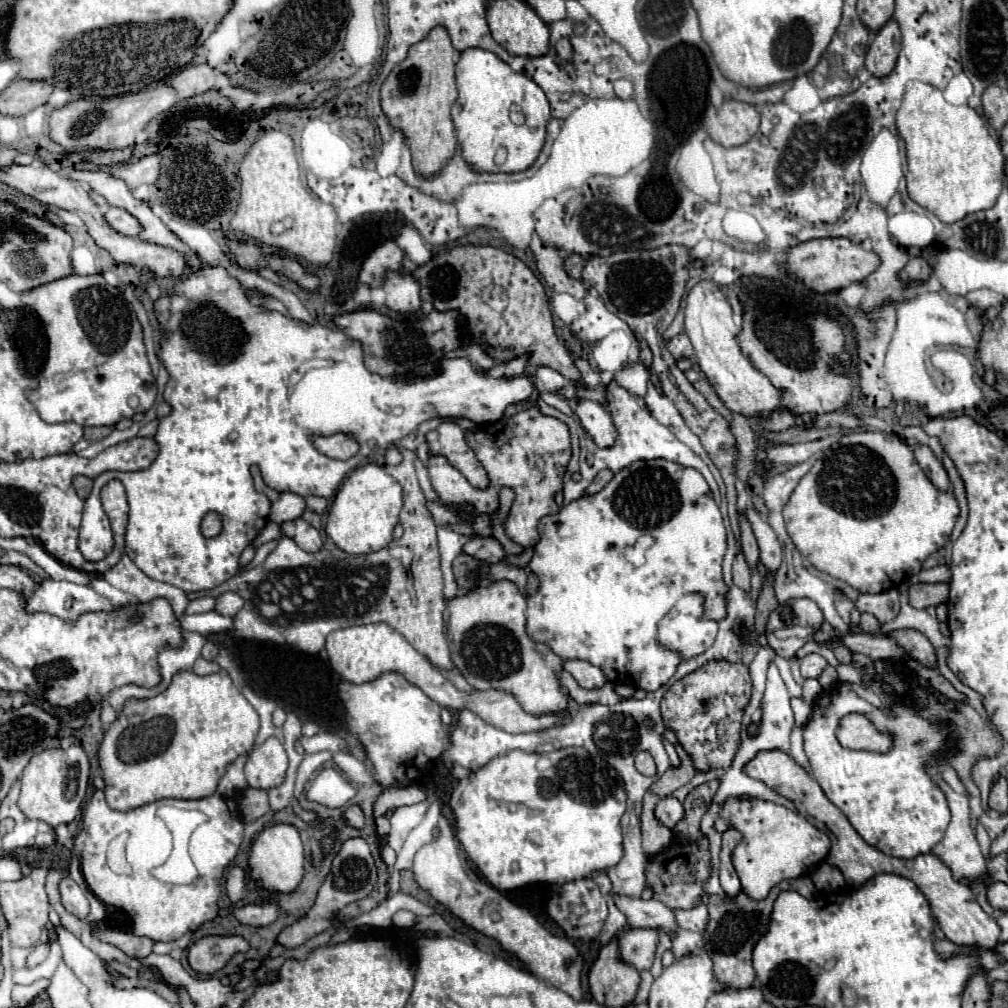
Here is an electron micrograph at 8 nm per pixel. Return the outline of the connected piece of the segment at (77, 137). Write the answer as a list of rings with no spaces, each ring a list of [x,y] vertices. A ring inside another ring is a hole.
[[[160,85],[156,89],[144,89],[138,93],[128,93],[120,97],[94,97],[94,99],[80,99],[64,105],[62,109],[54,109],[50,115],[50,139],[62,145],[64,149],[104,149],[104,151],[114,151],[114,149],[124,149],[132,147],[136,133],[140,133],[150,119],[156,115],[168,111],[174,103],[178,101],[174,89],[170,85]]]

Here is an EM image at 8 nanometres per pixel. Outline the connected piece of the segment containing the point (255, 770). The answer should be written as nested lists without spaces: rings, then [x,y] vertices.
[[[270,737],[268,741],[252,749],[244,765],[244,775],[250,787],[272,789],[284,781],[286,769],[288,769],[288,755],[282,743],[276,737]]]

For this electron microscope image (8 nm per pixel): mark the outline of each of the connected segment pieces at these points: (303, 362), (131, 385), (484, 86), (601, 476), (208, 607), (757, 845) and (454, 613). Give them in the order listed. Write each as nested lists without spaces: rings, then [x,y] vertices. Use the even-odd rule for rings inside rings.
[[[76,169],[70,171],[68,177],[74,181],[84,181],[86,185],[90,185],[90,189],[104,195],[110,207],[120,207],[134,215],[142,227],[138,239],[180,251],[190,267],[182,277],[156,277],[148,269],[142,271],[148,285],[156,285],[162,289],[162,297],[154,301],[154,313],[164,331],[158,359],[170,375],[170,381],[166,385],[166,403],[172,407],[172,413],[160,419],[158,431],[154,435],[160,451],[148,469],[130,473],[106,471],[94,479],[94,489],[84,503],[80,525],[80,551],[88,561],[100,561],[110,553],[112,531],[108,517],[100,507],[100,487],[110,479],[120,479],[126,487],[130,505],[126,553],[134,561],[134,565],[148,577],[176,585],[186,593],[214,589],[238,573],[240,553],[268,523],[270,501],[264,493],[258,493],[254,489],[250,465],[258,465],[266,485],[276,491],[292,491],[302,497],[318,495],[330,499],[344,477],[352,469],[362,465],[370,451],[388,449],[390,445],[394,445],[394,441],[400,441],[408,433],[412,433],[420,423],[434,417],[466,417],[474,423],[498,421],[508,405],[520,403],[532,393],[532,381],[528,377],[520,375],[512,379],[492,379],[462,357],[442,359],[440,371],[430,377],[380,377],[364,367],[362,343],[350,339],[342,331],[334,331],[322,325],[308,325],[282,313],[256,307],[250,303],[240,281],[234,279],[224,267],[202,267],[198,255],[190,251],[190,247],[182,243],[172,231],[168,231],[144,201],[134,199],[122,179],[116,179],[106,171]],[[290,341],[300,341],[300,363],[294,361],[298,369],[290,369],[290,361],[274,361],[274,357],[290,359]],[[298,383],[300,407],[296,407],[296,403],[288,399],[292,397]],[[334,433],[352,435],[360,443],[356,459],[330,459],[312,445],[312,435],[328,437]],[[210,511],[218,513],[222,519],[222,531],[216,537],[204,537],[200,531],[200,523]]]
[[[68,275],[64,279],[44,283],[32,291],[24,291],[22,303],[38,313],[48,335],[48,361],[40,373],[40,385],[36,391],[28,391],[30,401],[36,405],[46,423],[74,421],[82,427],[114,427],[120,419],[146,413],[154,405],[156,381],[152,377],[146,347],[142,343],[142,327],[132,305],[114,285],[108,285],[102,275]]]
[[[466,49],[460,53],[460,61],[456,63],[456,85],[458,99],[452,107],[452,123],[464,161],[476,167],[476,171],[488,173],[516,173],[528,169],[540,155],[546,139],[550,105],[544,91],[530,77],[512,71],[508,63],[484,49]],[[512,105],[522,107],[522,125],[510,121]],[[500,147],[506,149],[506,161],[496,165],[494,155]]]
[[[604,469],[604,471],[600,471],[598,475],[596,475],[596,479],[586,487],[586,491],[584,491],[584,495],[594,495],[594,493],[598,493],[610,479],[612,479],[612,471],[608,471],[608,469]]]
[[[198,597],[194,601],[188,603],[184,613],[204,613],[204,611],[212,611],[214,609],[214,597]]]
[[[728,797],[718,811],[714,827],[718,833],[726,829],[742,833],[742,841],[732,851],[732,865],[740,877],[742,891],[756,901],[764,899],[782,879],[794,879],[814,871],[830,851],[830,839],[824,831],[816,829],[802,815],[786,809],[784,805],[762,799]]]
[[[510,581],[480,587],[464,597],[448,601],[446,635],[452,663],[478,689],[504,689],[512,693],[528,713],[558,713],[566,709],[566,695],[560,691],[556,673],[562,659],[554,651],[536,643],[526,633],[526,599]]]

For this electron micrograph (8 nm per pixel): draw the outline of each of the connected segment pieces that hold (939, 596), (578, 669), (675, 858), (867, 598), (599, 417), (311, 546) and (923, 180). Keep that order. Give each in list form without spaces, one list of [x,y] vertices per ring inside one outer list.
[[[916,583],[910,593],[910,605],[924,609],[948,601],[948,583]]]
[[[566,661],[564,669],[578,681],[580,687],[584,689],[600,689],[608,677],[588,661]]]
[[[706,837],[698,839],[696,843],[686,843],[680,847],[670,847],[666,853],[648,859],[646,865],[646,879],[648,885],[654,889],[654,899],[662,901],[670,909],[688,909],[694,907],[706,895],[706,879],[710,877],[710,853]]]
[[[894,589],[882,591],[878,595],[858,595],[856,609],[860,613],[872,613],[880,623],[888,623],[894,619]]]
[[[580,399],[574,407],[574,413],[578,415],[584,431],[594,439],[598,447],[612,447],[616,441],[616,427],[612,423],[612,417],[596,403],[588,399]]]
[[[294,519],[282,525],[284,535],[294,539],[298,547],[302,547],[304,551],[320,551],[322,549],[322,537],[320,533],[308,525],[304,519]]]
[[[916,81],[904,95],[896,129],[906,145],[906,181],[912,201],[934,213],[942,223],[956,223],[996,203],[1004,187],[1006,159],[972,107],[954,107],[944,101],[940,89]]]

